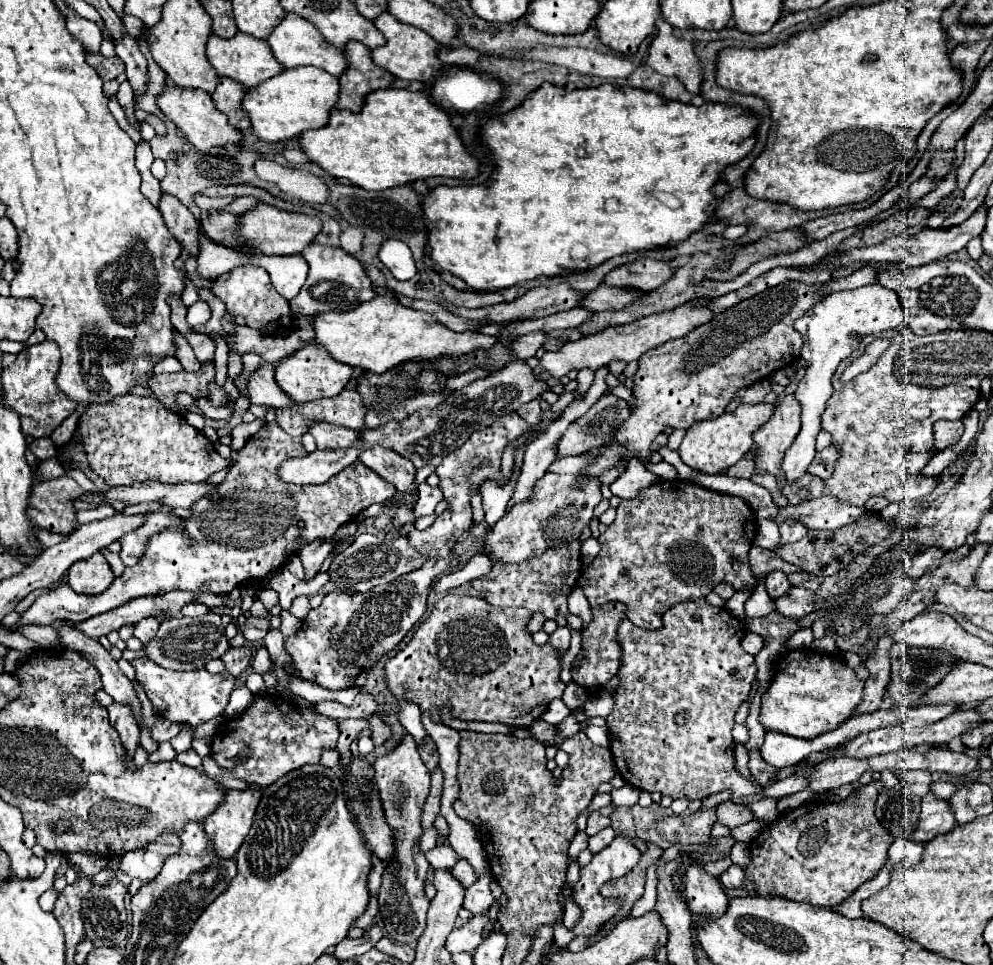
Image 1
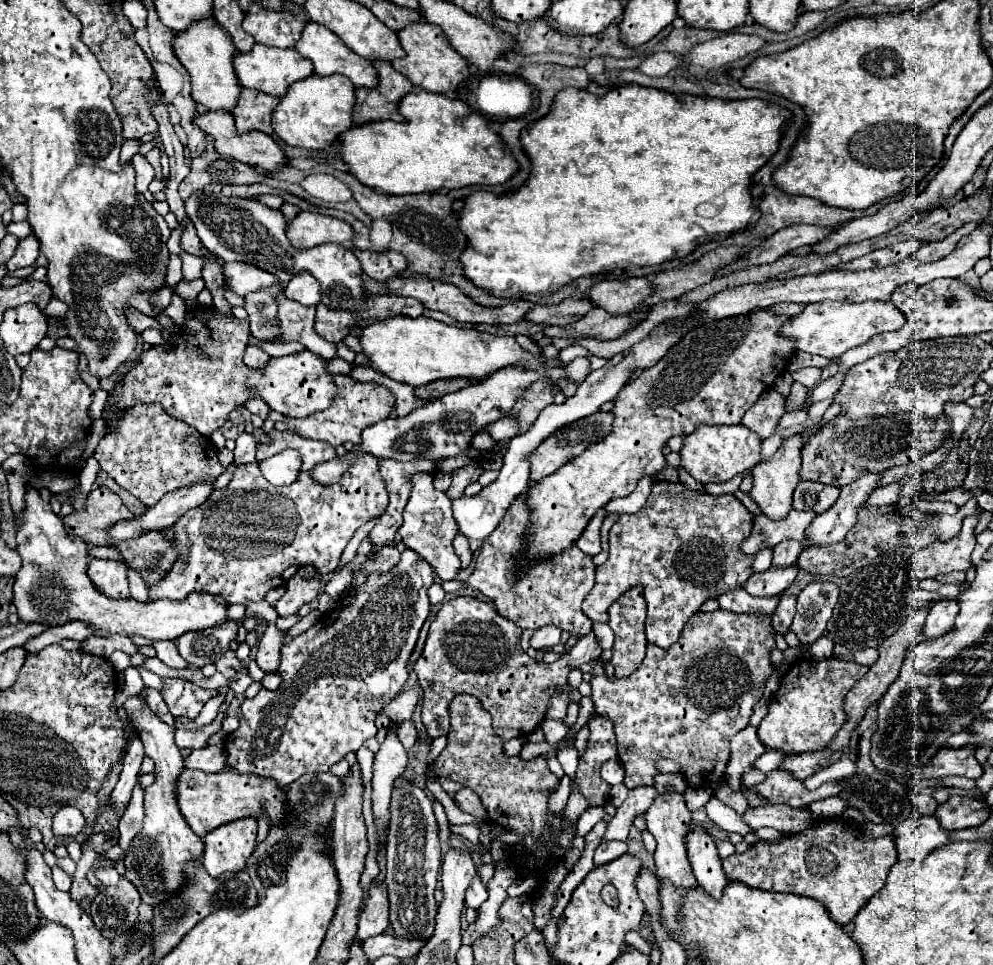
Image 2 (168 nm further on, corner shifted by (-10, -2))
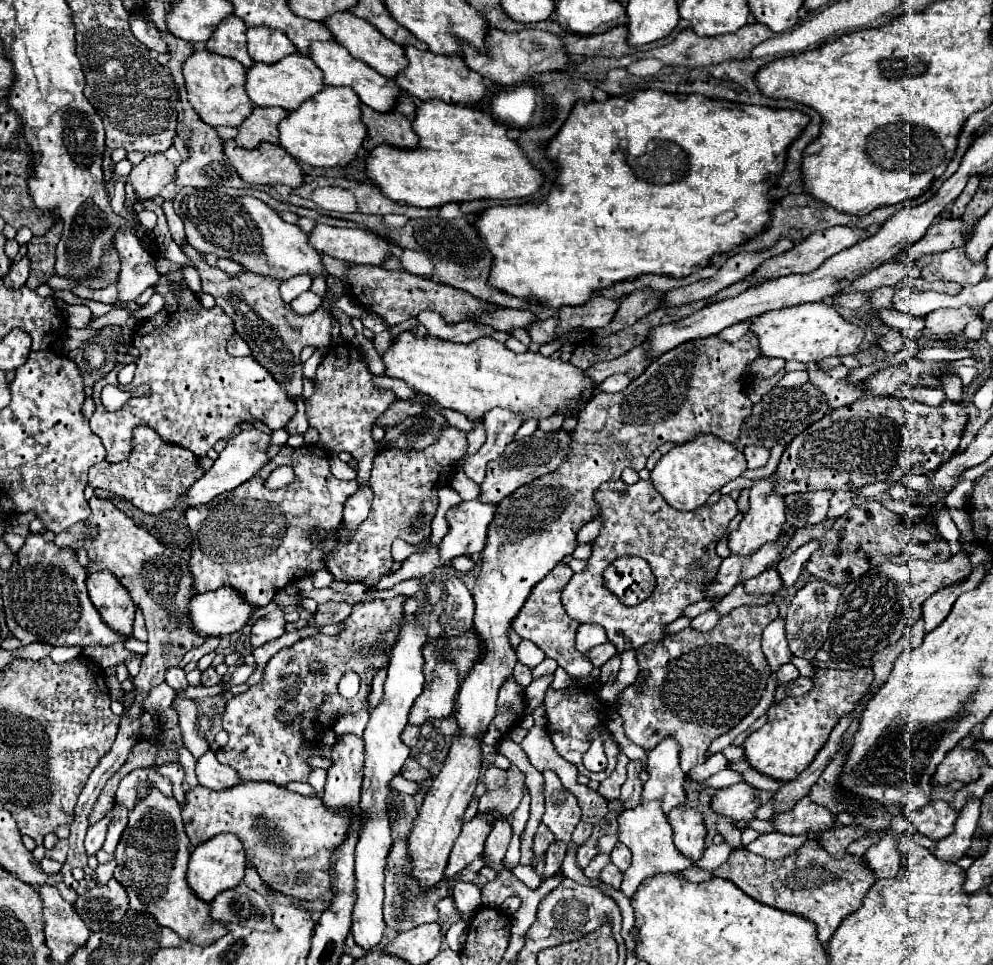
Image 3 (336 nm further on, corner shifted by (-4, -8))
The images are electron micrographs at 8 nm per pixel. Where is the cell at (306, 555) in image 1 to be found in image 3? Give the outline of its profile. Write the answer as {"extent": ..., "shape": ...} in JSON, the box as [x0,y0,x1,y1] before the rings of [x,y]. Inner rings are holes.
{"extent":[252,611,286,647],"shape":[[[278,611],[276,615],[268,613],[264,619],[260,617],[252,627],[252,647],[260,647],[266,641],[280,637],[284,633],[284,625],[286,625],[286,621],[284,621],[282,611]]]}

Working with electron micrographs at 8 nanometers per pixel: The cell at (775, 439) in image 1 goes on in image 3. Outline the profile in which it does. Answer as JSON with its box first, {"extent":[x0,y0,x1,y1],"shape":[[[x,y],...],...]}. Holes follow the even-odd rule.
{"extent":[728,475,784,555],"shape":[[[770,475],[766,479],[754,481],[754,485],[750,487],[750,507],[744,515],[744,519],[740,521],[738,529],[734,533],[730,533],[728,539],[728,547],[732,553],[740,553],[740,555],[748,555],[752,551],[756,551],[760,545],[774,541],[780,531],[784,529],[784,497],[778,497],[774,485],[778,485],[778,475]]]}

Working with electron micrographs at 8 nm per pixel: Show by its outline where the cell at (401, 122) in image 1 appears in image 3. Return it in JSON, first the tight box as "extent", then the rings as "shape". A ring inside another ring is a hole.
{"extent":[366,99,542,207],"shape":[[[430,99],[420,103],[420,107],[416,107],[412,129],[418,135],[416,149],[400,149],[382,143],[366,155],[368,177],[388,199],[396,203],[414,207],[440,207],[444,203],[462,203],[472,199],[516,199],[532,195],[542,185],[542,173],[530,165],[530,161],[518,149],[516,141],[506,137],[508,127],[496,123],[492,115],[480,109]]]}

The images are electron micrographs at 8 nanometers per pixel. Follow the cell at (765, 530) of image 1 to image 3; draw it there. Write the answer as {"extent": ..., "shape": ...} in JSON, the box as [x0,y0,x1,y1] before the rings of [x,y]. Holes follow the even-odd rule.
{"extent":[716,581,772,615],"shape":[[[740,581],[740,585],[734,587],[734,589],[716,605],[716,611],[718,611],[720,615],[726,615],[726,613],[730,613],[730,611],[736,609],[736,607],[743,605],[761,606],[771,603],[772,601],[772,595],[748,595],[748,593],[744,591],[744,581]]]}

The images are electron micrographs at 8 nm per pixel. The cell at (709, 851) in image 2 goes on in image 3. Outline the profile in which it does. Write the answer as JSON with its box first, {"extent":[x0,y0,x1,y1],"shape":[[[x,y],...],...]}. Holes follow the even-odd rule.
{"extent":[668,807,706,863],"shape":[[[682,807],[682,809],[674,809],[668,817],[672,829],[674,829],[674,845],[676,849],[686,855],[692,863],[696,863],[706,845],[706,827],[702,823],[702,815],[696,809],[690,807]]]}

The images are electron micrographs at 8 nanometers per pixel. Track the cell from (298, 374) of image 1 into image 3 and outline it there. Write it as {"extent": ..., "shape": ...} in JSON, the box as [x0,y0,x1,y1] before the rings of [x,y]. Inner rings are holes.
{"extent":[90,271,296,463],"shape":[[[180,271],[162,275],[156,289],[164,295],[166,305],[160,313],[144,319],[132,337],[132,345],[140,351],[134,359],[136,375],[132,383],[120,385],[114,369],[94,385],[96,411],[90,417],[90,427],[106,447],[106,461],[118,463],[130,455],[132,429],[140,423],[148,423],[164,441],[192,449],[196,457],[204,457],[218,439],[228,437],[234,425],[242,421],[256,419],[270,429],[282,429],[296,415],[296,399],[288,397],[272,373],[254,357],[230,357],[226,353],[224,341],[234,333],[230,317],[220,307],[204,309],[184,285]],[[170,281],[180,283],[184,289],[172,293],[168,289]],[[104,385],[116,385],[122,391],[148,385],[150,395],[130,397],[118,413],[108,413],[100,401]]]}

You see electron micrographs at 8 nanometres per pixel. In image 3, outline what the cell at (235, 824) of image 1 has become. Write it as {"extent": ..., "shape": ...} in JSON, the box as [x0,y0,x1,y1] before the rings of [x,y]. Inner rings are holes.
{"extent":[188,833,246,903],"shape":[[[234,833],[216,835],[194,849],[190,857],[190,867],[188,867],[188,885],[200,899],[210,903],[220,891],[232,889],[242,881],[244,867],[246,867],[246,851],[242,847],[242,841],[234,837]]]}

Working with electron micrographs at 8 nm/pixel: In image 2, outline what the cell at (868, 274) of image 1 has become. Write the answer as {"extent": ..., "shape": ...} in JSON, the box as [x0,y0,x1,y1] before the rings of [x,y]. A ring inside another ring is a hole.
{"extent":[768,303,806,317],"shape":[[[778,303],[778,305],[768,307],[768,309],[772,309],[776,315],[786,315],[786,317],[792,317],[792,315],[802,313],[802,309],[804,309],[804,307],[806,307],[806,305],[796,305],[796,303]]]}

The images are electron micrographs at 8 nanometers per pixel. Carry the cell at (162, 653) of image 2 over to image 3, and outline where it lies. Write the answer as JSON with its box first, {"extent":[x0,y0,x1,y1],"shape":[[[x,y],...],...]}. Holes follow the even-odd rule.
{"extent":[166,665,188,689],"shape":[[[174,665],[172,669],[166,669],[166,683],[168,683],[172,689],[184,689],[184,687],[188,687],[184,669],[180,669],[178,665]]]}

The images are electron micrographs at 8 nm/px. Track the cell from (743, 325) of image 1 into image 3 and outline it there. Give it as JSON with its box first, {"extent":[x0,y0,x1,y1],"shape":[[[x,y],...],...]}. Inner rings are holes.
{"extent":[408,331,758,887],"shape":[[[750,331],[736,343],[722,341],[714,335],[670,349],[652,361],[624,391],[594,393],[578,415],[578,427],[572,431],[572,451],[562,465],[554,473],[522,485],[498,503],[494,521],[488,527],[488,543],[480,553],[482,565],[472,593],[476,603],[474,629],[484,641],[486,651],[462,681],[456,713],[462,729],[460,739],[454,739],[446,763],[432,781],[408,837],[414,877],[420,879],[422,887],[432,887],[444,877],[448,853],[460,835],[462,815],[480,777],[480,737],[494,719],[498,689],[512,675],[516,663],[516,653],[508,643],[510,621],[522,609],[532,587],[558,561],[574,553],[578,531],[598,515],[594,493],[602,483],[620,479],[626,467],[642,471],[646,459],[666,441],[682,445],[698,433],[714,433],[728,443],[738,439],[742,419],[752,413],[752,401],[744,389],[744,371],[758,357],[758,335]]]}

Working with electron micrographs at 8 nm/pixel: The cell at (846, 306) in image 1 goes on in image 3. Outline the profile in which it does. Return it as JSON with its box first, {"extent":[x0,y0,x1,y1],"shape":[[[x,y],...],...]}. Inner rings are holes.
{"extent":[750,301,866,363],"shape":[[[820,301],[764,313],[754,319],[750,331],[754,331],[760,337],[760,351],[764,357],[780,357],[808,363],[826,357],[854,355],[860,347],[860,341],[864,339],[866,327],[848,321],[832,305]]]}

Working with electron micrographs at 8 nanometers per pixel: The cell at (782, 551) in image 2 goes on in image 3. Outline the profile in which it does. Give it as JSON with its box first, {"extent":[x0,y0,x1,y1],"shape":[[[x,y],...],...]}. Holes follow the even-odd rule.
{"extent":[744,567,782,593],"shape":[[[770,567],[762,571],[758,577],[752,577],[750,581],[744,583],[746,593],[776,593],[782,589],[782,579],[776,573],[776,567]]]}

